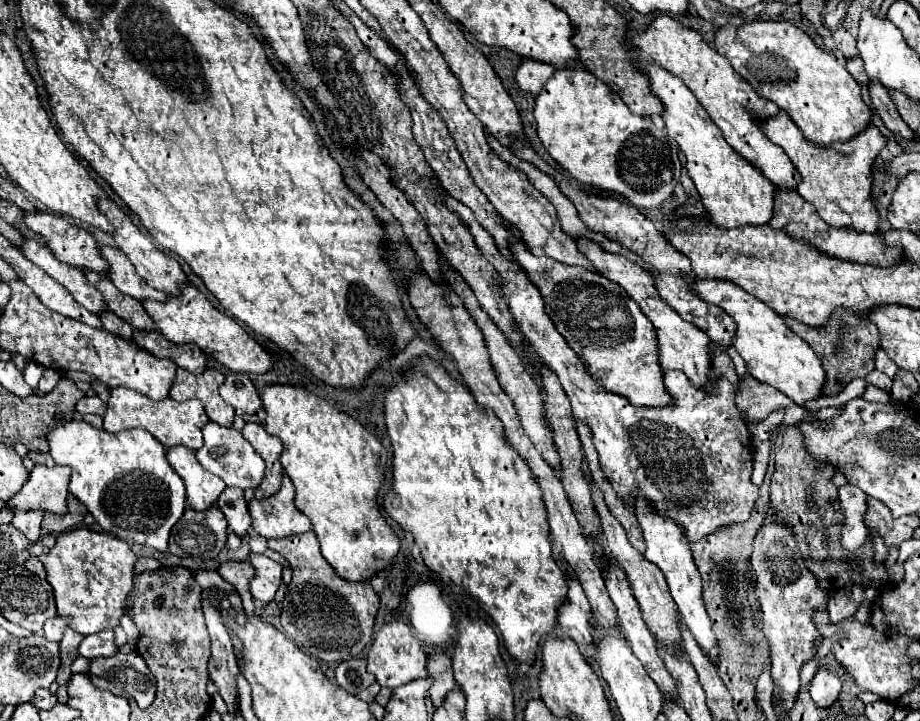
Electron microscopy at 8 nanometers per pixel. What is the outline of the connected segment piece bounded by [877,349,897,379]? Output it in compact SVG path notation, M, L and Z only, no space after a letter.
M879 349L879 351L877 351L877 369L879 369L879 371L883 371L885 375L889 375L891 379L893 379L893 375L897 373L897 365L895 365L887 355L885 355L885 351L883 351L883 349Z

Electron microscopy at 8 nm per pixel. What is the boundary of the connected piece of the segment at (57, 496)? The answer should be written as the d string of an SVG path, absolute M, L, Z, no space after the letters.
M35 465L23 489L13 495L7 505L17 509L43 509L63 515L67 511L69 475L69 467L55 465L49 469L45 465Z

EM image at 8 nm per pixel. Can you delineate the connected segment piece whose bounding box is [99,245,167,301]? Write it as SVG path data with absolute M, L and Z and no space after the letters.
M101 245L99 247L103 259L107 261L109 269L107 269L107 277L111 279L111 283L115 283L115 287L125 293L131 295L135 299L155 299L155 301L165 301L165 293L157 291L153 287L149 287L143 279L139 279L139 275L135 273L135 267L131 265L131 261L115 247L107 247Z

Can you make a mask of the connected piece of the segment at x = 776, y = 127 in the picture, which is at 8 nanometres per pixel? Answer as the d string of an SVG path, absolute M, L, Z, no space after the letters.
M779 109L779 113L773 117L757 119L757 125L773 143L783 147L783 151L789 155L795 169L801 173L801 181L795 187L797 193L817 209L819 217L823 217L827 225L853 227L865 233L873 233L879 229L879 215L871 203L871 165L889 141L879 131L879 127L869 123L859 135L851 137L847 143L819 147L803 139L803 133L795 127L795 121L783 109Z

